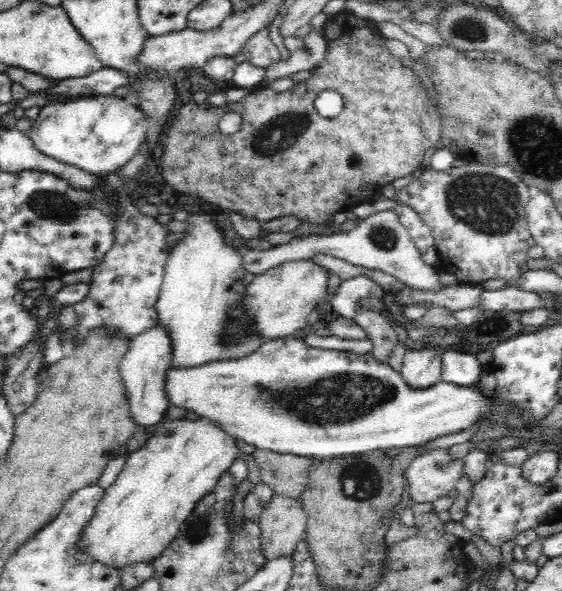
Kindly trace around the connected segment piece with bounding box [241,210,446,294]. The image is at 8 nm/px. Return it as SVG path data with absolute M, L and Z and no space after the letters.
M384 210L359 220L358 227L347 234L303 236L293 239L288 244L271 247L268 250L260 248L246 250L241 255L241 265L248 274L258 276L280 264L311 260L318 254L324 254L324 256L328 254L332 258L344 260L354 266L381 270L414 290L436 294L446 287L438 279L438 271L433 268L433 265L422 261L422 255L416 250L408 230L400 225L397 214L393 210Z

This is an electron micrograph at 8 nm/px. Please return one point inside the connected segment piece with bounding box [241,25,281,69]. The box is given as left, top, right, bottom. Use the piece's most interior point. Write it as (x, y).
(259, 51)

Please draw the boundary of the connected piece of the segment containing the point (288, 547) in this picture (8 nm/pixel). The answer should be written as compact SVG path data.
M274 493L269 498L258 520L262 533L262 555L267 562L294 552L300 537L305 534L307 518L301 497Z

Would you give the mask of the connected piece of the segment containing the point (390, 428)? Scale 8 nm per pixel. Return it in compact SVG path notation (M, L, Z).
M295 336L280 338L280 340L272 340L270 342L262 343L256 350L246 353L241 357L235 359L226 359L221 361L210 361L200 366L192 366L192 368L175 368L170 367L168 372L164 374L164 394L168 399L168 404L176 406L176 408L184 408L188 412L188 417L193 417L198 420L207 420L220 430L223 430L228 436L242 440L254 448L262 450L270 450L280 454L295 454L304 458L312 459L335 459L336 457L360 454L369 450L378 451L380 448L404 448L404 447L418 447L424 442L433 441L438 436L454 434L463 428L473 424L476 420L482 420L484 412L490 408L489 399L494 399L492 420L506 424L506 426L525 428L531 431L533 424L523 424L523 420L519 420L515 416L515 410L511 404L507 402L499 402L495 396L485 396L480 391L472 391L470 387L458 387L447 382L439 381L434 384L432 388L426 390L412 390L402 380L401 374L394 372L391 367L384 367L378 363L368 354L354 354L353 352L342 350L328 350L319 349L308 346L304 343L304 338L297 339Z

